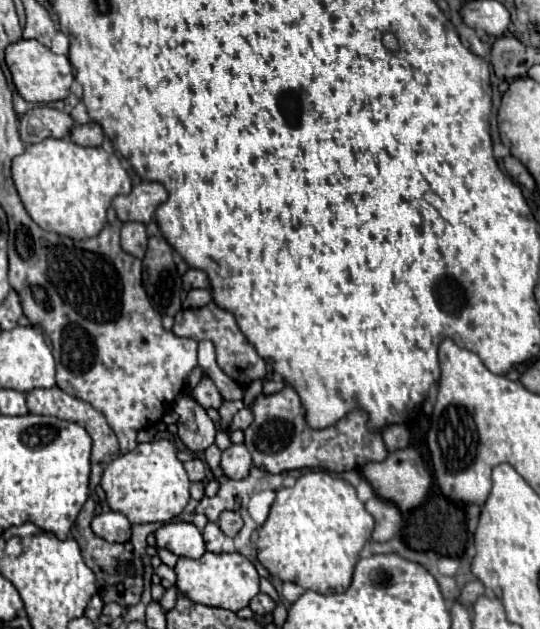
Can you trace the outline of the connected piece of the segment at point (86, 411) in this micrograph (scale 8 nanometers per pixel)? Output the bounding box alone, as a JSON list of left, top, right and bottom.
[26,387,120,489]

